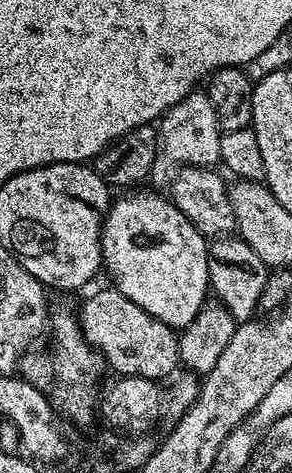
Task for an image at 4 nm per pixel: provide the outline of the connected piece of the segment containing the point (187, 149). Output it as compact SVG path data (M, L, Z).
M194 91L179 103L175 103L175 107L168 109L159 118L156 130L163 155L158 156L156 163L153 164L151 177L152 180L157 180L161 187L168 186L175 172L174 167L187 165L213 167L221 160L219 143L223 130L216 109L205 91Z

